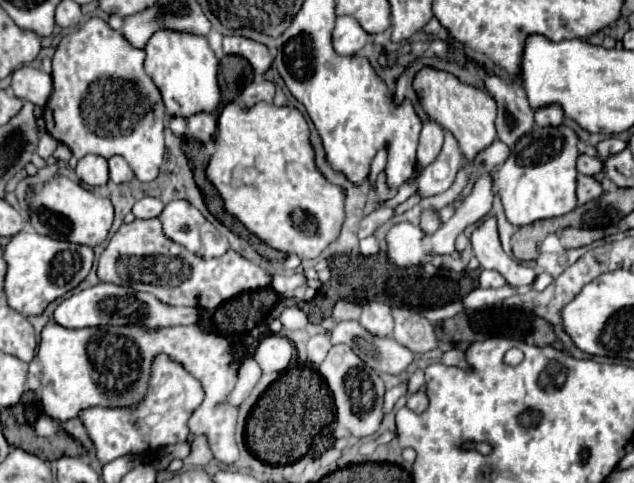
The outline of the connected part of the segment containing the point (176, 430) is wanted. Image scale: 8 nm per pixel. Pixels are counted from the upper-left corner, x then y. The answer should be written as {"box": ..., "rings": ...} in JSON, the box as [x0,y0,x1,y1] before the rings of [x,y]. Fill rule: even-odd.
{"box":[79,355,205,465],"rings":[[[157,355],[151,365],[151,379],[145,397],[129,407],[89,407],[79,411],[79,419],[95,445],[101,465],[123,455],[155,455],[163,447],[181,443],[189,435],[187,421],[205,399],[201,383],[179,363],[171,363],[165,355]],[[155,371],[155,373],[153,373]]]}

